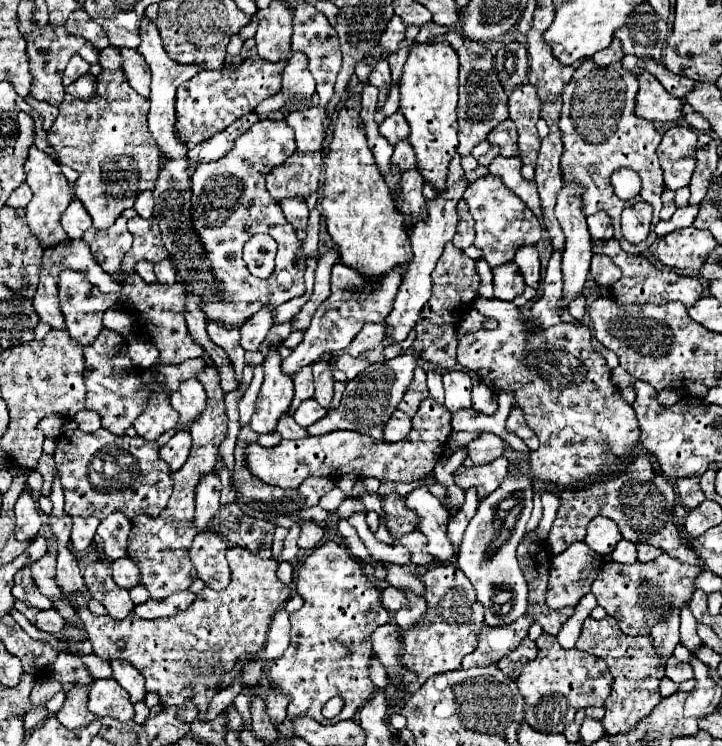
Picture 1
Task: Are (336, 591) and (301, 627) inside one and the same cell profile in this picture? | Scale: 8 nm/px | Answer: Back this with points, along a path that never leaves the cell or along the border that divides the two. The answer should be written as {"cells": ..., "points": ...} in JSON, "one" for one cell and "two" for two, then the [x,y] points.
{"cells":"one","points":[[338,592]]}

